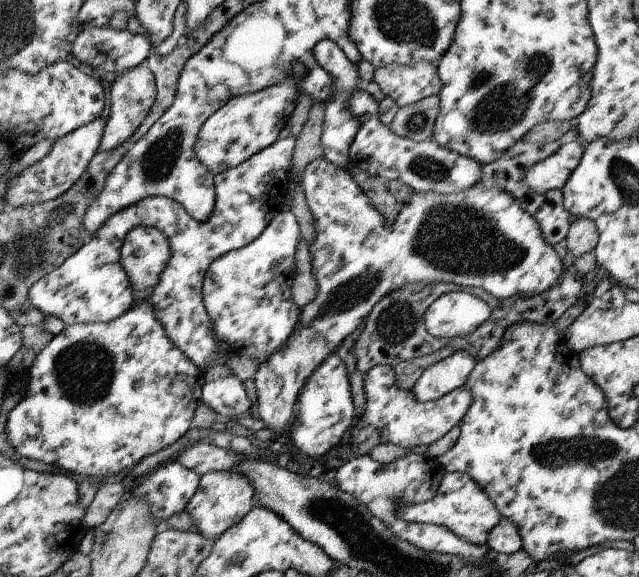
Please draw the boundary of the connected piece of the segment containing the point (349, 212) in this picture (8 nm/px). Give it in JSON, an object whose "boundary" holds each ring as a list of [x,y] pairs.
{"boundary":[[[324,157],[312,161],[303,171],[301,177],[301,185],[306,197],[309,211],[314,217],[315,235],[313,241],[310,243],[309,250],[311,253],[312,273],[315,281],[317,281],[317,296],[313,301],[310,301],[303,306],[302,314],[298,319],[298,326],[295,326],[293,335],[287,339],[286,344],[279,347],[278,352],[270,355],[268,360],[258,365],[257,373],[254,375],[254,382],[257,392],[257,411],[259,411],[260,419],[265,422],[267,427],[263,432],[266,438],[274,438],[279,441],[285,433],[289,431],[292,419],[295,417],[295,409],[297,407],[298,397],[300,391],[303,389],[306,381],[311,374],[314,373],[333,353],[338,353],[341,349],[341,344],[345,341],[347,335],[351,335],[363,321],[366,321],[370,315],[371,310],[374,309],[377,303],[381,302],[383,298],[394,291],[401,290],[410,284],[434,284],[445,282],[448,284],[456,284],[457,286],[481,288],[494,295],[497,299],[505,299],[505,297],[525,297],[534,296],[542,291],[549,290],[554,286],[555,282],[561,278],[560,275],[569,266],[568,261],[561,260],[555,249],[543,237],[540,230],[540,223],[519,203],[519,200],[511,195],[511,192],[503,188],[490,187],[486,188],[483,184],[477,182],[465,191],[456,194],[438,194],[435,192],[413,192],[404,204],[395,218],[393,223],[388,222],[384,215],[379,213],[379,210],[371,203],[367,194],[357,185],[353,176],[349,173],[349,169],[337,167],[330,160]]]}

